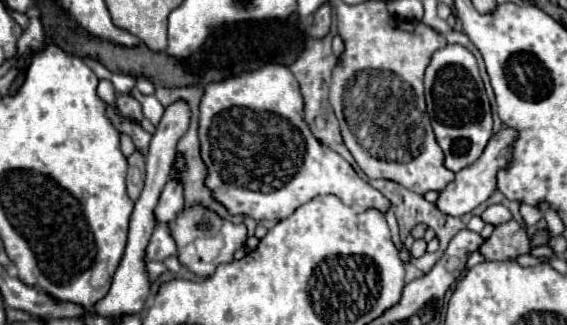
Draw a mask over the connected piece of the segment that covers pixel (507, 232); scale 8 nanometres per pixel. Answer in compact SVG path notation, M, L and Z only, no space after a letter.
M508 220L494 228L492 236L480 246L480 252L486 256L486 260L504 262L530 252L530 240L526 230L516 220Z

